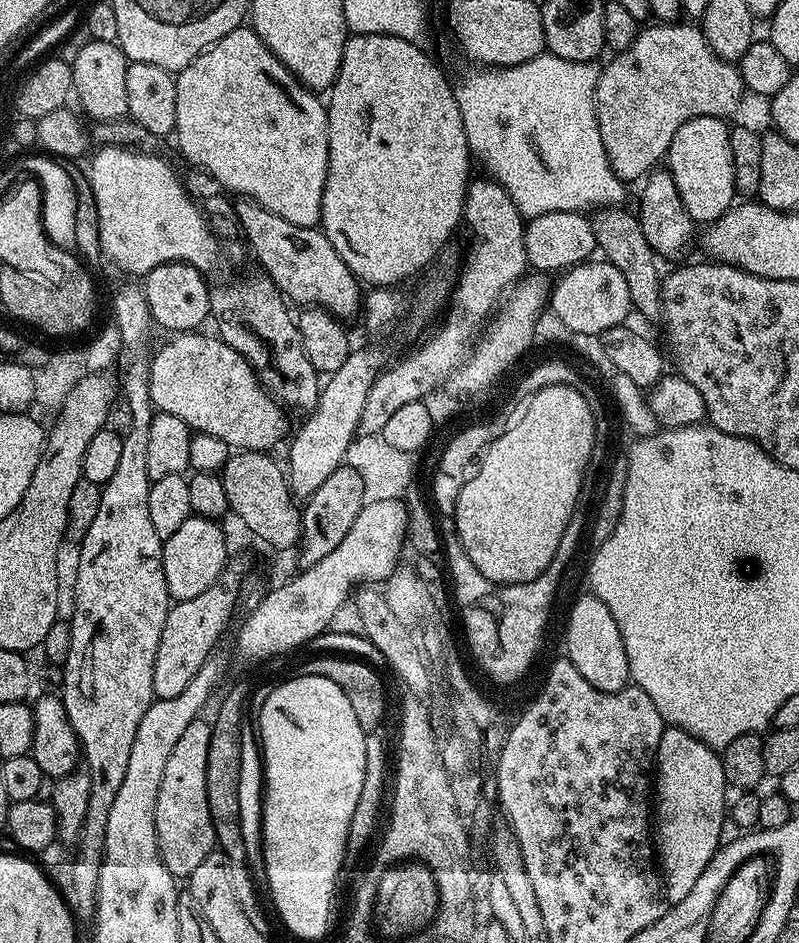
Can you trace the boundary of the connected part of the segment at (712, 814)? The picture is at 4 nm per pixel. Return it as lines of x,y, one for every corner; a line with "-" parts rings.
665,727
654,765
654,823
650,832
654,837
664,899
669,905
682,902
690,894
710,858
722,847
720,835
730,804
728,793
730,787
721,753
686,730

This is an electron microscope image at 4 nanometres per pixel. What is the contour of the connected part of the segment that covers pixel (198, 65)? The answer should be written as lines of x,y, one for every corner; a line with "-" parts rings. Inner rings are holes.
241,26
230,34
226,34
216,44
211,44
201,56
193,58
176,76
178,114
176,115
174,140
180,143
181,154
190,163
205,168
213,176
211,179
221,189
227,190
229,193
237,192
235,195
240,198
257,200
266,210
286,218
286,222
294,222
294,226
315,228
320,224
322,198
324,197
324,187
328,177
328,109
325,101
323,99
319,100
316,96
319,95
313,89
307,88
305,84
301,84
300,79
268,49
266,42
262,42
262,38
257,34
255,28

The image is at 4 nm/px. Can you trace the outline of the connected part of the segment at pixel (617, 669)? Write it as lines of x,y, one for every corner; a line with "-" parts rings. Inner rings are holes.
585,594
572,604
568,612
568,629
564,632
564,644
568,647
566,658
576,667
578,674
590,682
599,692
621,692
630,684
630,666
626,662
626,646
614,622
614,614
597,596

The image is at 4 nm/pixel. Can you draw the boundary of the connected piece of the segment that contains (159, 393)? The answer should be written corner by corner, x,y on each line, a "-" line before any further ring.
193,330
171,337
169,344
155,349
152,358
152,373
148,383
148,393
152,395
152,407
156,412
174,414
174,418
182,418
189,428
196,432
214,434
214,438
222,438
232,450
247,450
249,452
268,452
283,438
289,435
289,413
282,407
280,401
273,398
264,385
261,384
256,372
248,364
248,360
238,350
212,336
199,336
199,331

